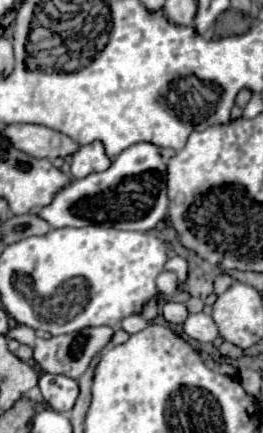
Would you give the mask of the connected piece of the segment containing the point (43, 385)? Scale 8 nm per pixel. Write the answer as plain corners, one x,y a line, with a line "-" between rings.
44,374
44,376
40,376
38,386
40,386
44,402
60,414
68,414
74,408
74,402
80,392
78,382
70,380
68,376

